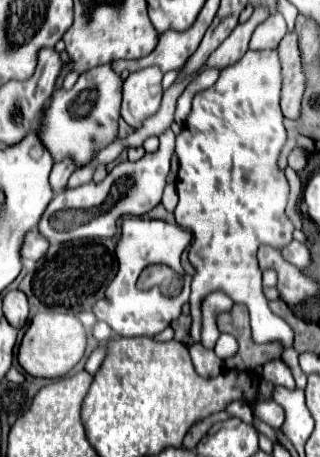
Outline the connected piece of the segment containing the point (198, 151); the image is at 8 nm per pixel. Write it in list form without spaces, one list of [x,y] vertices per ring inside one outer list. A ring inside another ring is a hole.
[[[248,49],[242,59],[222,69],[220,79],[210,89],[196,93],[186,125],[182,133],[176,137],[176,155],[180,159],[176,189],[180,201],[174,215],[176,223],[192,233],[188,259],[196,269],[196,275],[192,279],[192,295],[190,295],[190,315],[192,315],[190,337],[194,343],[200,343],[200,331],[202,331],[200,305],[204,297],[212,291],[224,291],[234,299],[234,303],[242,303],[248,307],[252,323],[252,339],[256,343],[280,341],[282,345],[290,347],[294,341],[292,327],[284,319],[274,315],[268,307],[268,299],[262,291],[262,271],[258,269],[258,259],[256,259],[256,251],[260,245],[284,249],[286,245],[292,243],[292,233],[294,233],[294,225],[286,215],[288,179],[284,175],[284,169],[278,167],[278,157],[286,143],[284,115],[280,109],[280,87],[282,87],[280,71],[282,69],[276,51]]]

